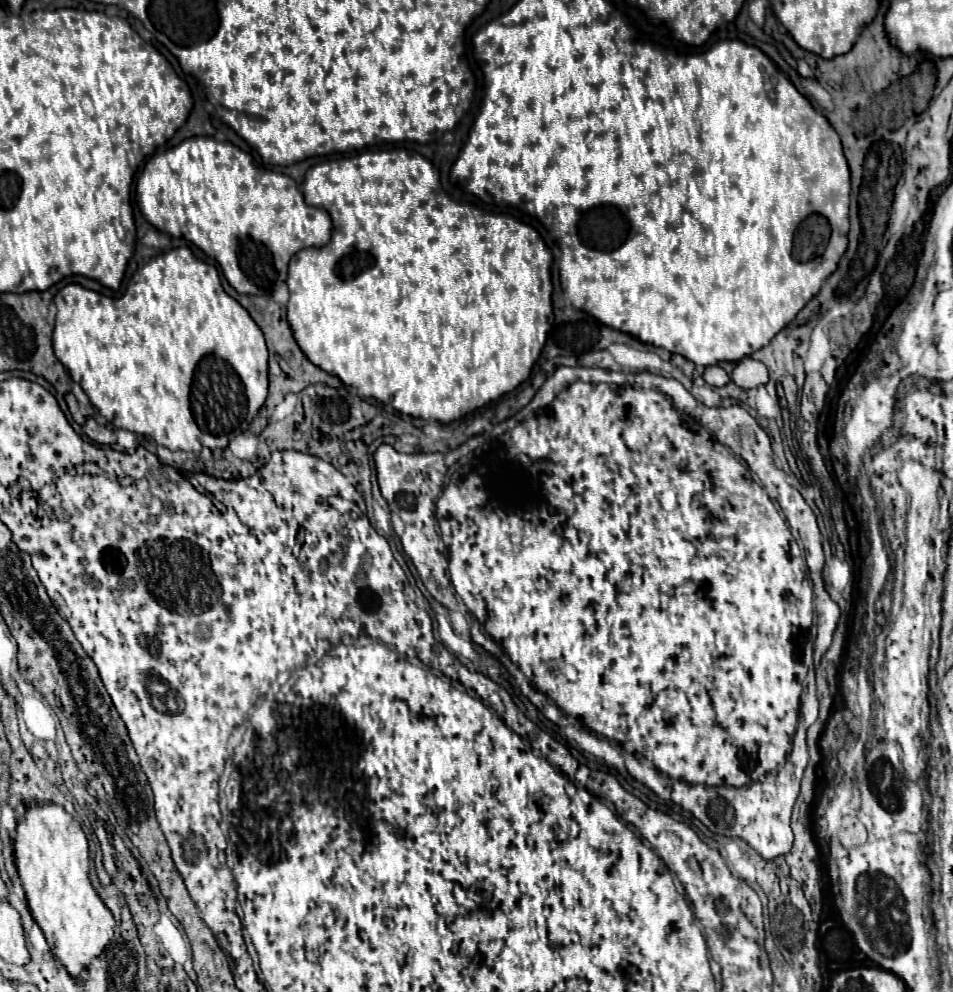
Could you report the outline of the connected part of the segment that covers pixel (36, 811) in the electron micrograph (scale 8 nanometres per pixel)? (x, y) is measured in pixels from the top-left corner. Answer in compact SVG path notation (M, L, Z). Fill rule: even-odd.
M44 803L44 805L30 805L24 811L22 821L16 825L14 837L14 857L16 869L26 891L28 907L32 911L34 921L46 935L46 941L54 949L60 963L66 967L70 975L78 975L86 969L92 957L100 955L108 941L114 935L114 917L104 907L100 897L96 895L90 879L88 879L88 839L80 827L80 823L60 805Z

